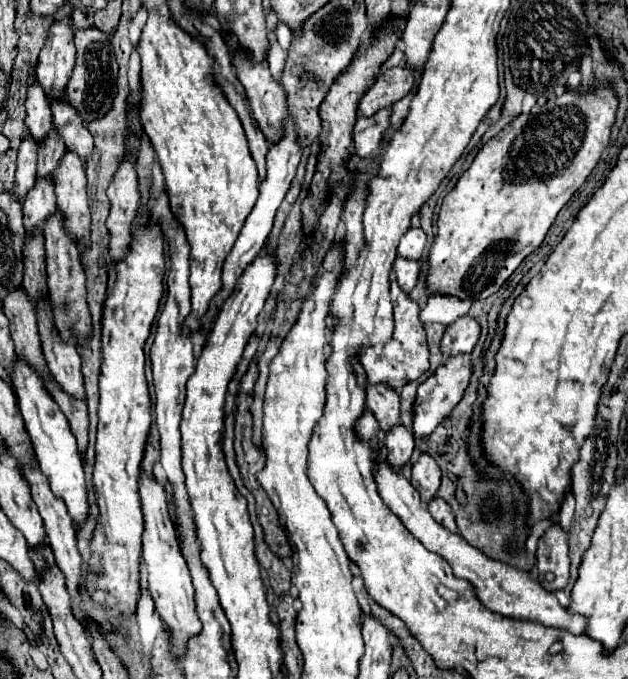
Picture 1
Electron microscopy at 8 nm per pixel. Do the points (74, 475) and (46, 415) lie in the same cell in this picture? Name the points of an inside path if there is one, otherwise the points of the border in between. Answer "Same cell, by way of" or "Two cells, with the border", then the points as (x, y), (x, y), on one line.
Same cell, by way of (62, 447)

